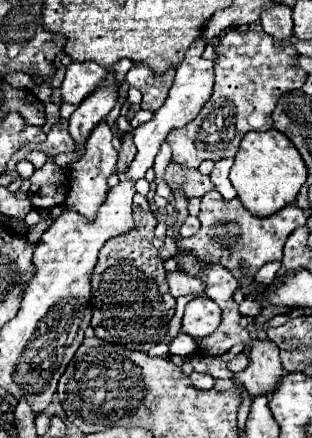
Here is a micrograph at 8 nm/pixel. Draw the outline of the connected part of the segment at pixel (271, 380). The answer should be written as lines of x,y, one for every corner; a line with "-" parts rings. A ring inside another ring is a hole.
252,340
250,350
250,364
246,370
234,374
234,378
252,394
270,394
276,384
280,382
280,376
284,374
284,368
280,364
280,350
270,340

